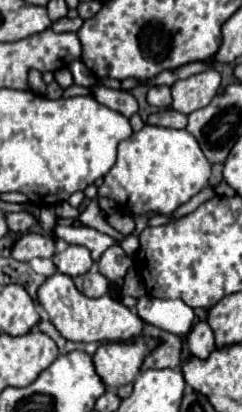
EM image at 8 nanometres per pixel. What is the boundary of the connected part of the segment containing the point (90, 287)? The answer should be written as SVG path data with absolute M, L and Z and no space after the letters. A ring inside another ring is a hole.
M96 268L88 270L82 276L76 276L74 284L88 298L100 298L100 296L104 296L108 292L108 280Z

